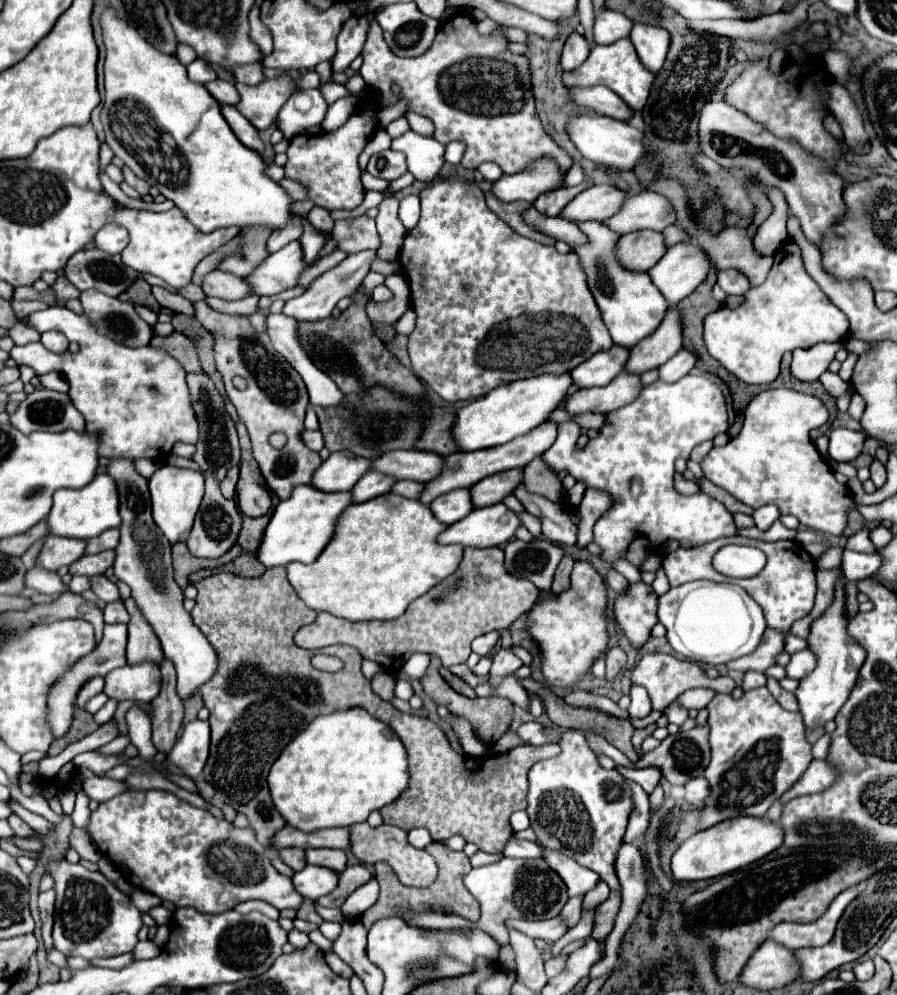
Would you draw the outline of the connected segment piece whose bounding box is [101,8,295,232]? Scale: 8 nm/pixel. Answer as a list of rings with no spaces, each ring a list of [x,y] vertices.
[[[107,8],[101,16],[101,24],[107,48],[101,122],[105,128],[105,142],[111,146],[115,156],[119,156],[125,166],[135,172],[135,176],[147,180],[165,198],[173,200],[175,206],[187,214],[193,226],[203,232],[227,226],[285,226],[285,222],[295,216],[289,210],[293,200],[277,182],[265,178],[265,162],[257,152],[249,150],[235,138],[221,114],[221,104],[201,84],[187,78],[185,66],[175,56],[155,50],[149,42],[145,42],[145,38],[141,38],[135,30],[129,30],[125,22],[113,16],[113,8]]]

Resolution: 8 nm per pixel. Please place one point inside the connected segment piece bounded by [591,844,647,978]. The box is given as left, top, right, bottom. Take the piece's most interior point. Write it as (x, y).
(630, 867)

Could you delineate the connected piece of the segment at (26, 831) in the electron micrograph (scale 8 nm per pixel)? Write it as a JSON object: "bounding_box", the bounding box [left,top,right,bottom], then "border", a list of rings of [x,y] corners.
{"bounding_box":[9,814,37,838],"border":[[[15,814],[9,816],[9,824],[11,824],[15,836],[19,836],[19,838],[35,838],[35,836],[37,836],[37,832],[35,832],[31,826],[27,826],[27,824],[25,824],[19,816],[15,816]]]}

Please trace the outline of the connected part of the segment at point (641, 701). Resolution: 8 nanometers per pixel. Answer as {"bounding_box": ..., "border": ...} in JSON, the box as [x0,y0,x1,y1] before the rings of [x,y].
{"bounding_box":[629,686,651,718],"border":[[[631,686],[629,716],[631,718],[645,718],[649,712],[651,712],[651,700],[647,696],[647,690],[643,686]]]}

